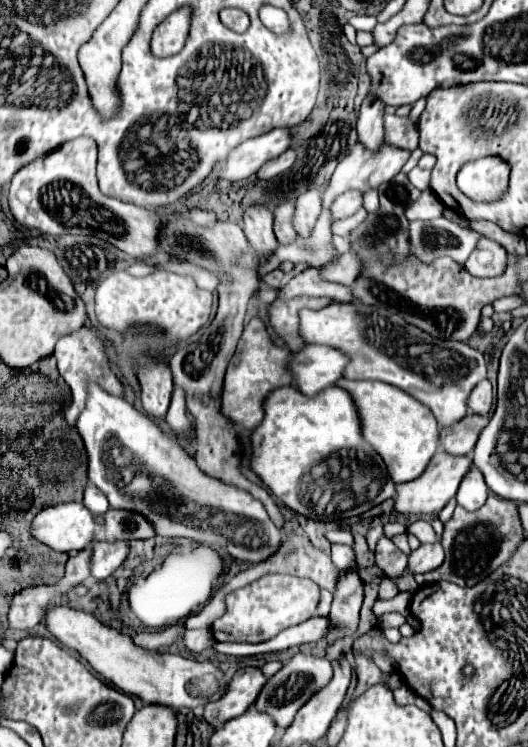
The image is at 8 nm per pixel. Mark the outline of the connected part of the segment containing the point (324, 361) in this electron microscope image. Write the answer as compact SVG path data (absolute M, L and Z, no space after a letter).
M306 345L290 361L290 371L294 373L298 389L314 397L326 387L334 387L338 379L344 377L344 369L350 357L340 349L326 345Z

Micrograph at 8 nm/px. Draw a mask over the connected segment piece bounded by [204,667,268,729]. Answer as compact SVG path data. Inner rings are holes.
M256 667L238 669L228 685L226 695L220 701L206 705L204 719L214 729L220 729L226 721L238 717L240 713L244 713L248 707L252 707L256 703L256 697L260 695L264 681L268 681L268 675L264 675Z

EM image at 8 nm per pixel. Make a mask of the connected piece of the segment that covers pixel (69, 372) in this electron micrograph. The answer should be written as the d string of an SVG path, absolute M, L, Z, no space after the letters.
M82 327L80 331L76 333L70 333L66 337L62 337L58 343L56 343L56 349L54 349L54 357L58 359L58 371L60 375L64 377L64 381L68 383L68 387L72 389L72 405L68 407L66 411L66 421L70 425L76 423L76 417L78 413L84 409L84 403L86 403L86 383L88 381L96 381L102 389L106 389L108 393L112 395L122 395L122 387L120 387L120 381L114 377L112 369L110 369L110 363L104 355L104 345L102 341L96 339L94 335L94 329L88 329L88 327Z

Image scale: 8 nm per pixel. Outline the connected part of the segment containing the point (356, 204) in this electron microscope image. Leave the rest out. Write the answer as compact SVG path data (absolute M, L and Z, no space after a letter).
M346 191L340 197L336 197L336 201L332 203L332 217L334 219L350 217L360 209L362 203L364 203L364 193L362 191Z

